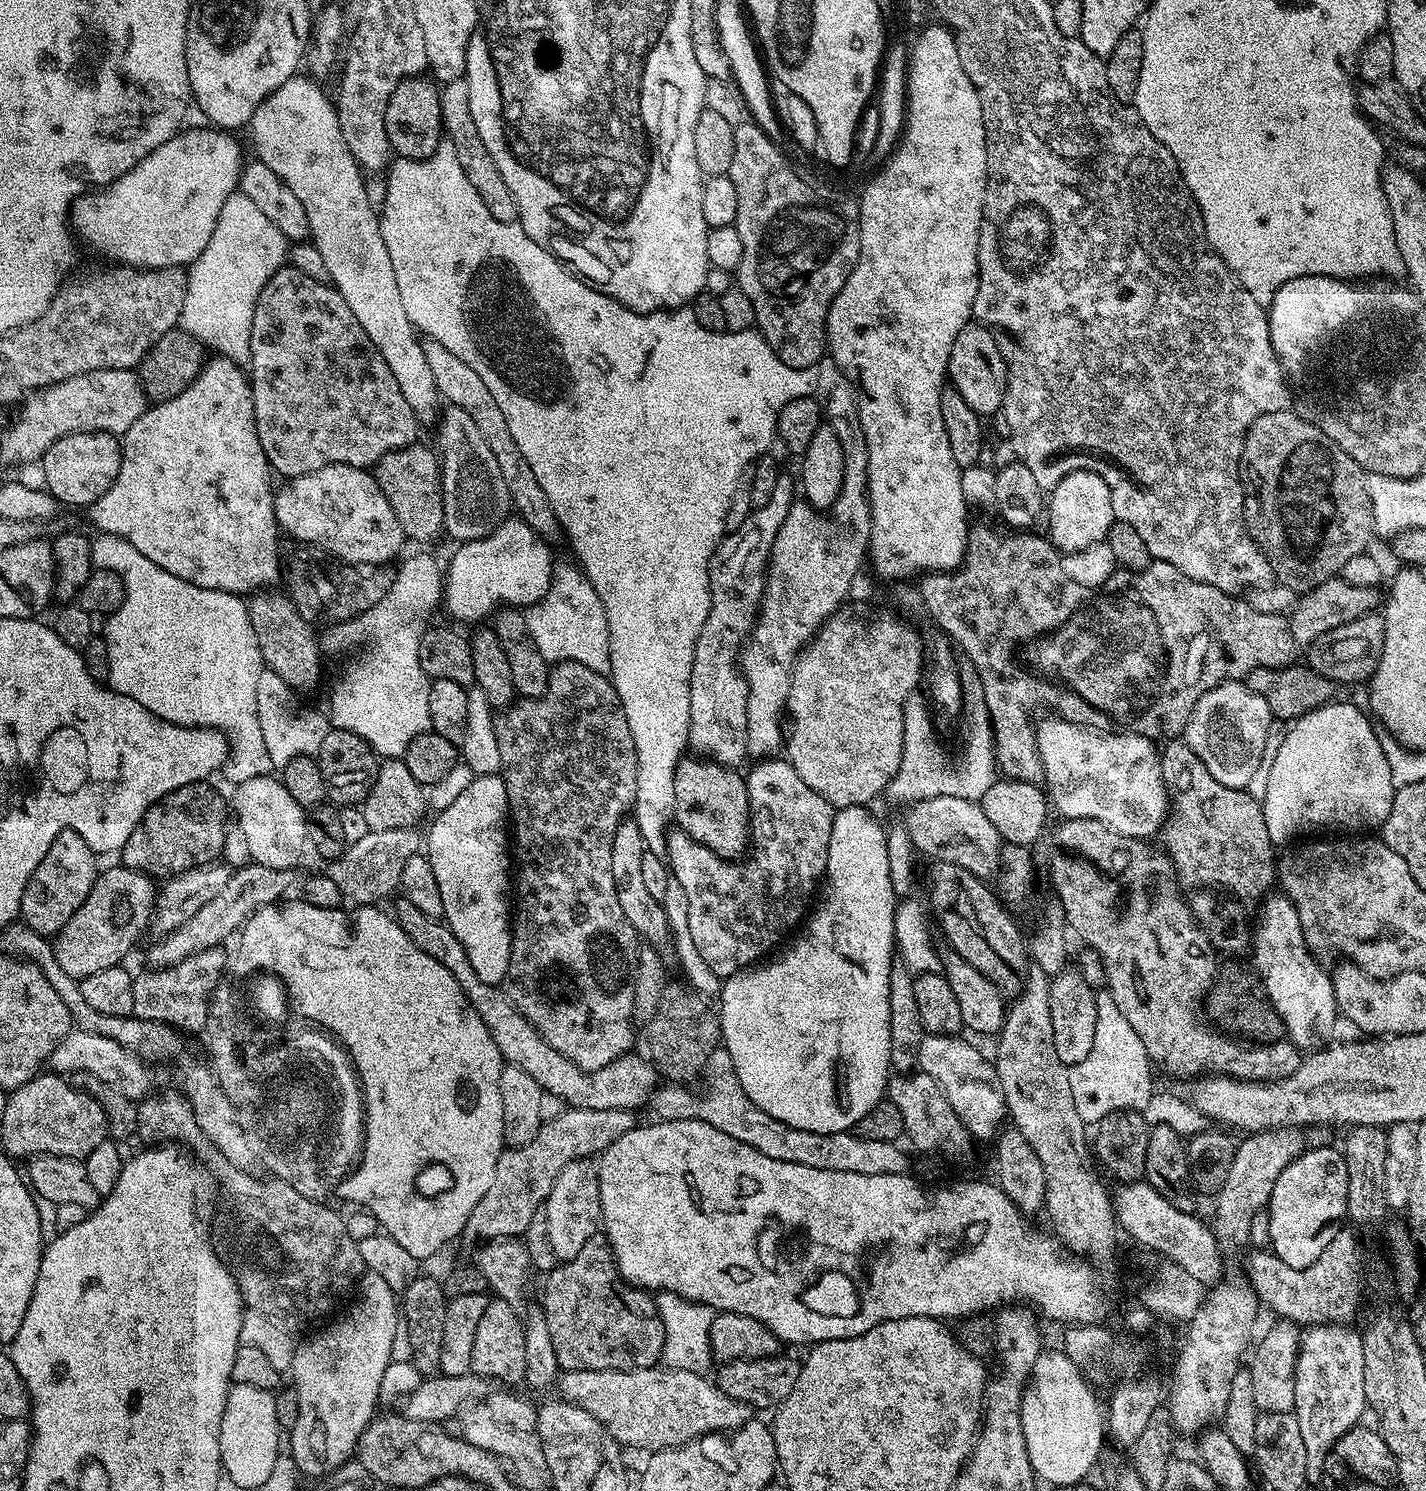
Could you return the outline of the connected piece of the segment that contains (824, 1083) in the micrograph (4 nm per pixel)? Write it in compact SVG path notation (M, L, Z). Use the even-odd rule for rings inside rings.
M859 804L858 806L846 806L845 808L835 809L832 817L832 829L830 830L830 850L828 851L828 870L826 873L826 884L828 880L828 889L824 892L824 901L815 908L814 911L807 917L806 923L803 925L804 933L796 940L796 945L789 950L785 956L780 956L777 960L769 959L767 962L757 963L755 966L749 966L736 973L735 976L727 977L721 983L720 995L718 997L718 1015L720 1018L720 1035L722 1037L722 1046L730 1052L730 1058L734 1062L734 1070L737 1072L738 1082L741 1083L742 1090L745 1092L745 1097L750 1098L750 1102L754 1102L754 1106L758 1106L758 1110L762 1110L766 1114L770 1114L770 1118L778 1118L778 1122L786 1122L786 1126L794 1126L798 1130L810 1130L814 1134L834 1134L835 1132L846 1132L855 1129L857 1122L862 1118L862 1114L866 1114L870 1110L874 1110L874 1106L879 1100L885 1099L888 1091L888 1081L890 1079L890 970L896 949L896 935L894 934L894 914L898 897L894 894L894 886L890 884L890 858L888 857L888 833L885 825L880 825L876 821L876 816L872 813L871 807Z

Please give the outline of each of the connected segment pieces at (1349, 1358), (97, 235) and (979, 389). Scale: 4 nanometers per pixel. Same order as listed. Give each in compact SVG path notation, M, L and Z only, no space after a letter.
M1340 1322L1314 1324L1303 1329L1300 1337L1300 1353L1294 1374L1294 1415L1298 1430L1302 1430L1302 1442L1306 1442L1306 1458L1309 1469L1316 1470L1335 1449L1338 1438L1361 1423L1360 1415L1366 1412L1368 1399L1364 1389L1363 1335L1352 1326Z
M192 126L187 130L181 130L175 136L171 136L162 146L158 146L146 158L142 158L133 168L126 170L114 182L97 187L95 190L89 190L80 196L70 206L70 228L77 237L80 236L97 252L100 256L109 256L109 261L115 262L120 266L130 268L178 268L183 269L206 250L206 242L210 242L210 234L214 234L214 226L218 222L218 214L222 210L222 205L226 203L226 198L230 198L237 191L240 182L240 170L245 163L246 157L240 153L240 144L235 140L233 133L228 130L221 130L215 126Z
M969 322L965 328L958 330L958 338L954 338L954 350L950 350L947 379L951 387L956 388L958 394L962 394L962 398L970 405L970 410L974 410L980 417L988 418L995 412L997 415L1003 409L1008 367L989 328Z

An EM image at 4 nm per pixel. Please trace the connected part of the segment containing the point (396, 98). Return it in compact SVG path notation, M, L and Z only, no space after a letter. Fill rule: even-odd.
M427 75L410 76L398 82L386 106L386 138L389 149L402 160L424 160L433 156L445 135L440 88L435 79Z

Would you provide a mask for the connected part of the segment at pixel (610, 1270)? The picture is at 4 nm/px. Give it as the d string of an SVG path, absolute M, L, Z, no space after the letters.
M603 1231L595 1232L574 1254L574 1258L557 1263L551 1272L543 1277L544 1301L542 1307L546 1314L546 1327L554 1342L554 1354L561 1369L574 1370L630 1370L631 1368L654 1368L661 1363L663 1354L663 1324L651 1291L622 1283L612 1244Z

